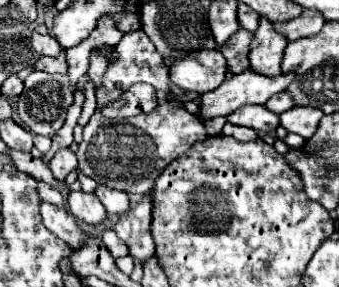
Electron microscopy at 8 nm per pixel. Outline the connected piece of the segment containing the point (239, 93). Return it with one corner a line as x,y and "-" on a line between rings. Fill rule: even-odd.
242,71
242,73
226,79
216,91
202,95
198,117
212,119
212,117
220,117
220,115
230,115
232,111
236,111
242,105
264,105
274,93
284,91
290,81
292,81
292,75
278,75
276,79
268,79
264,75
252,75
252,71

